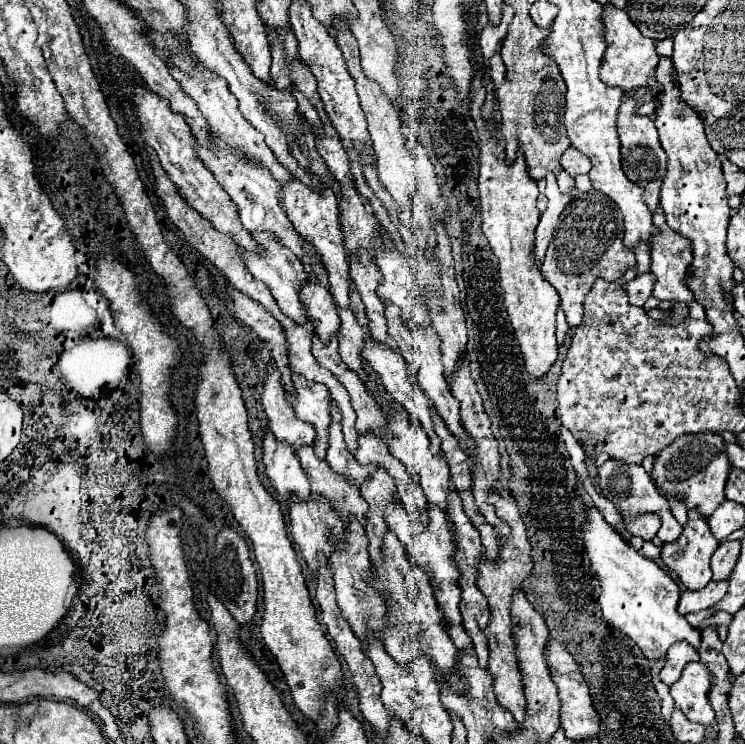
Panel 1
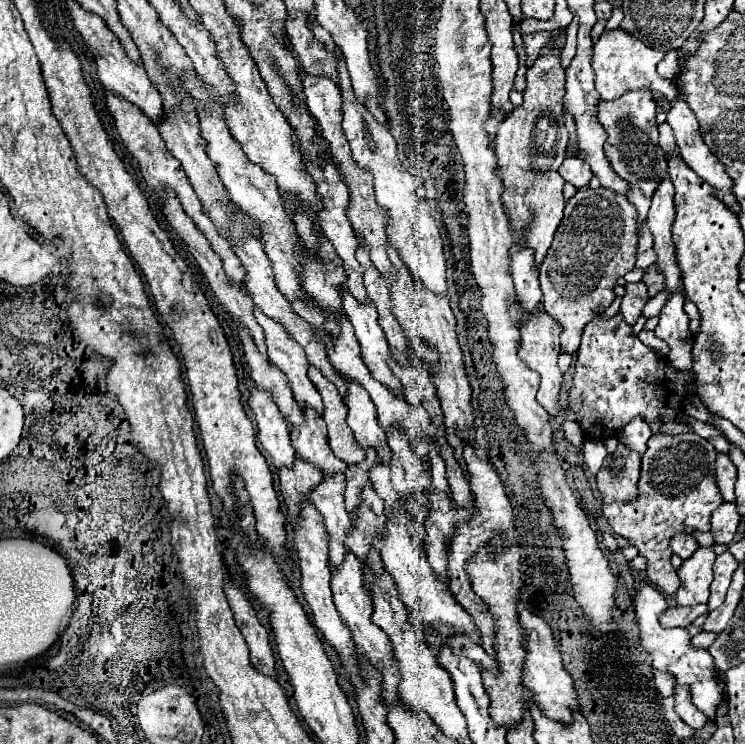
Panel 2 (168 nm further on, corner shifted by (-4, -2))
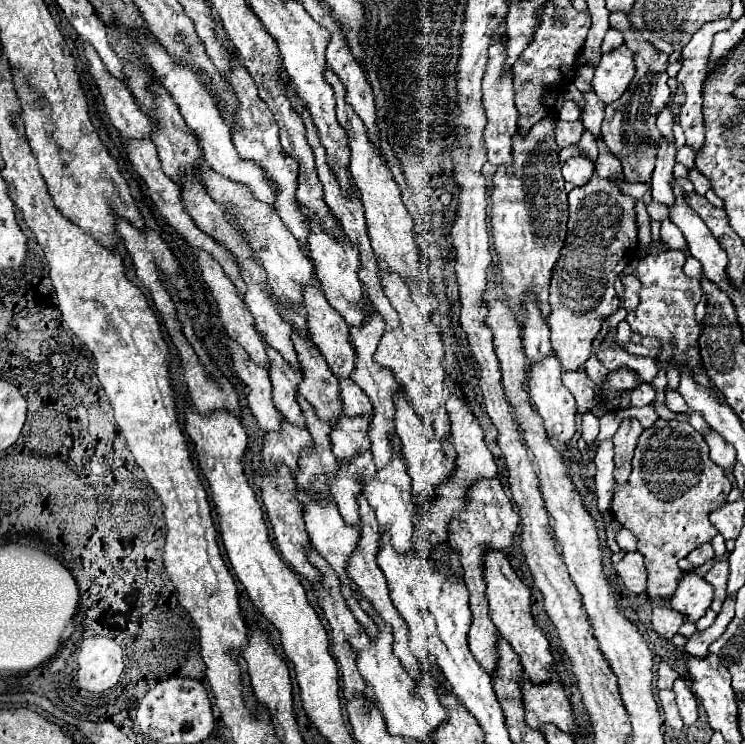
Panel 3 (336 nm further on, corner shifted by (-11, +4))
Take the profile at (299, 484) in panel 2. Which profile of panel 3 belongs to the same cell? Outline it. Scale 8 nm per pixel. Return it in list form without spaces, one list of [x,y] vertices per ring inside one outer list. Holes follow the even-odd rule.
[[[283,421],[283,431],[267,433],[263,443],[263,457],[267,471],[273,473],[277,463],[283,463],[293,471],[299,471],[299,459],[307,447],[311,447],[309,431]]]

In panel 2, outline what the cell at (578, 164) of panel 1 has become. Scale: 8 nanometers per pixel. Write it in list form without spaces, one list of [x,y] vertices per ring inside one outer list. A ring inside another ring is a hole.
[[[566,157],[564,163],[560,165],[558,173],[562,175],[564,181],[572,183],[576,189],[586,187],[590,183],[590,179],[592,179],[590,165],[586,165],[586,161],[580,159],[580,157]]]

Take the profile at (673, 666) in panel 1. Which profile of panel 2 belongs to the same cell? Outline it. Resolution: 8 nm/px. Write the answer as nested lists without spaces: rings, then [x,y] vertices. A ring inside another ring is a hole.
[[[654,671],[654,681],[662,697],[670,697],[674,689],[674,677],[660,677],[660,671]]]

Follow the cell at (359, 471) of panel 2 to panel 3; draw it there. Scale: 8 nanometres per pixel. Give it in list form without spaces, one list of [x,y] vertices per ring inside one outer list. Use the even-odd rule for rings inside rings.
[[[363,415],[363,417],[339,417],[339,427],[333,429],[331,439],[333,439],[333,453],[339,459],[339,465],[343,465],[343,461],[349,461],[351,457],[365,453],[371,445],[369,441],[369,423],[371,417]]]

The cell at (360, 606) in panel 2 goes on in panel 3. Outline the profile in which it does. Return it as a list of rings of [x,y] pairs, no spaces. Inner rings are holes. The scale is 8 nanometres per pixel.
[[[299,489],[299,501],[305,505],[305,513],[303,513],[303,519],[305,519],[305,527],[307,527],[307,533],[309,533],[309,539],[313,543],[313,547],[327,559],[327,563],[335,569],[335,573],[339,575],[339,581],[341,581],[341,593],[349,605],[349,609],[353,611],[355,619],[363,625],[363,629],[367,631],[367,635],[375,635],[375,631],[379,631],[379,627],[375,625],[375,621],[359,607],[359,599],[355,599],[355,591],[353,591],[353,581],[351,577],[347,575],[347,559],[353,555],[355,547],[359,545],[359,531],[357,527],[351,527],[347,525],[339,511],[337,511],[337,505],[335,503],[329,503],[329,505],[319,505],[315,497],[311,497],[309,493],[301,491]]]

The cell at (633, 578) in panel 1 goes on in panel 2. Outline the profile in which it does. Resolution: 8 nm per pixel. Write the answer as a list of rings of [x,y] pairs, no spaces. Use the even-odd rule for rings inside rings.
[[[648,581],[640,583],[640,589],[638,589],[634,601],[636,601],[634,611],[636,611],[636,623],[640,629],[640,637],[642,637],[642,647],[652,655],[654,669],[672,673],[676,677],[676,685],[688,685],[692,703],[710,721],[716,721],[716,711],[726,701],[726,687],[724,687],[722,677],[714,669],[714,661],[712,661],[710,653],[706,649],[692,649],[690,635],[684,629],[664,629],[660,625],[658,617],[660,617],[660,613],[664,613],[668,609],[666,599]]]

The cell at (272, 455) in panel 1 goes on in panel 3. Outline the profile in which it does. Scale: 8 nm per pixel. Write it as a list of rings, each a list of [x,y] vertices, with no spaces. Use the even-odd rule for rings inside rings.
[[[235,341],[227,343],[233,357],[233,367],[241,381],[249,387],[247,403],[251,413],[257,417],[261,429],[265,431],[281,431],[283,415],[275,411],[275,405],[271,403],[271,379],[267,379],[267,369],[259,367],[251,361],[251,357],[239,347]]]

